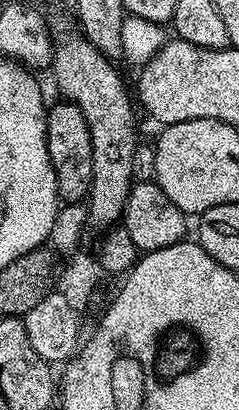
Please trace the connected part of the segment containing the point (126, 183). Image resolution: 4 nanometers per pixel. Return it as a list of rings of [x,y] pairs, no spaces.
[[[77,34],[55,45],[50,73],[56,79],[56,88],[63,99],[76,104],[86,118],[90,130],[94,174],[92,189],[86,197],[88,224],[91,227],[111,229],[124,215],[124,207],[134,183],[132,171],[136,168],[136,112],[128,97],[128,88],[113,61]]]

